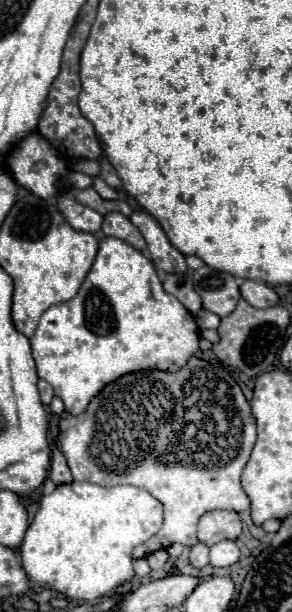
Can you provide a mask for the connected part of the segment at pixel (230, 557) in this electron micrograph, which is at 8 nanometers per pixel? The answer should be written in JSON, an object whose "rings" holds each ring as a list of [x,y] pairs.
{"rings":[[[223,540],[211,546],[211,566],[231,566],[239,560],[239,548],[233,540]]]}

